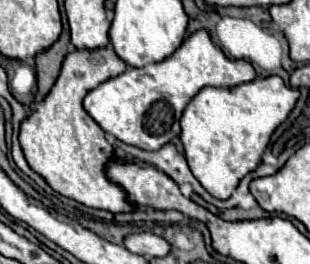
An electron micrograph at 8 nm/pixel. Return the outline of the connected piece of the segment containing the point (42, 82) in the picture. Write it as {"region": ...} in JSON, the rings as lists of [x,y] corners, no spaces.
{"region":[[[64,18],[64,32],[58,40],[58,44],[54,44],[54,48],[50,48],[50,52],[42,52],[42,56],[36,56],[36,74],[38,74],[38,96],[46,98],[46,94],[50,92],[50,88],[54,86],[62,62],[66,58],[66,54],[70,52],[70,30]]]}

